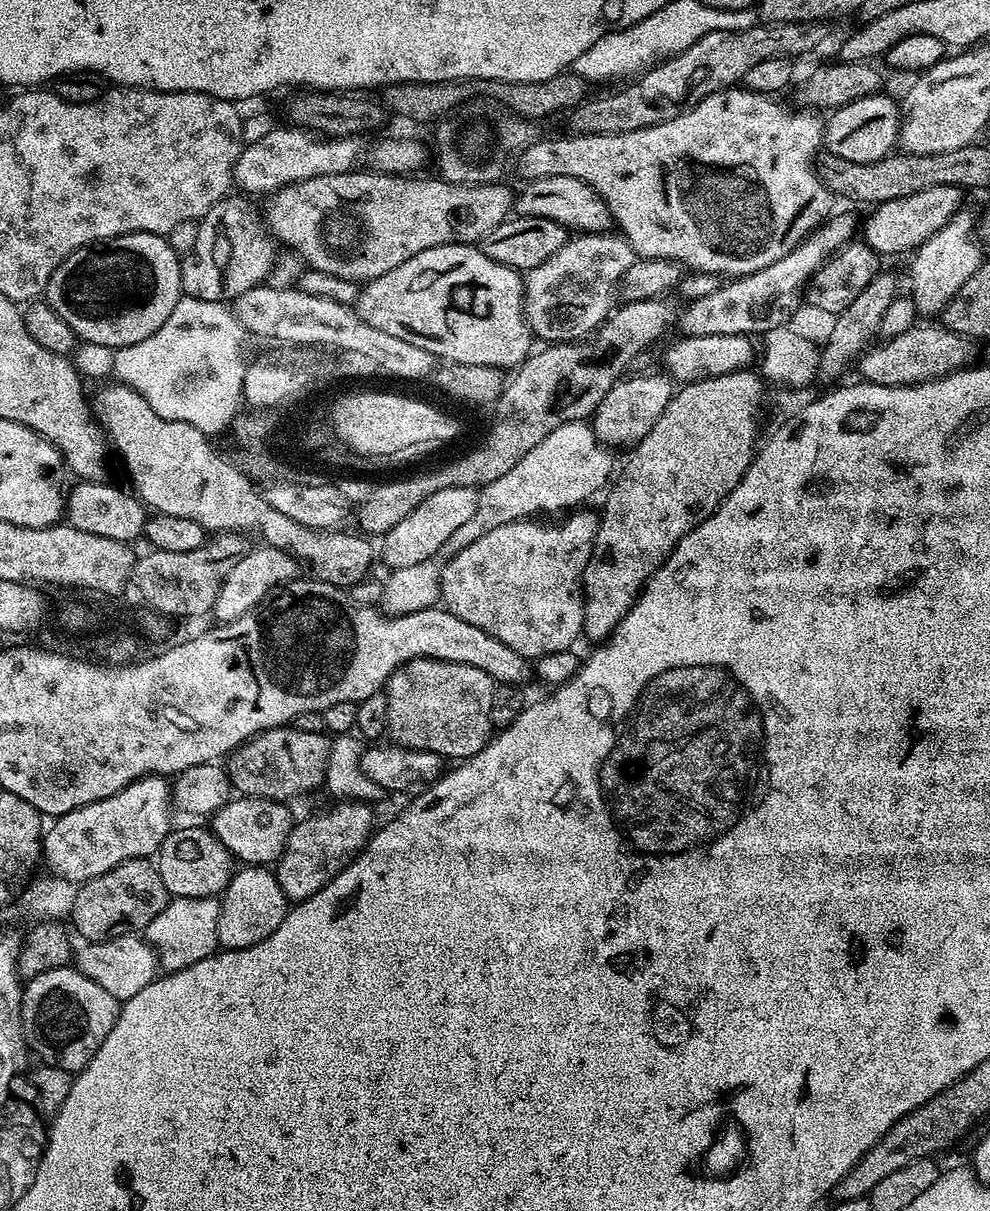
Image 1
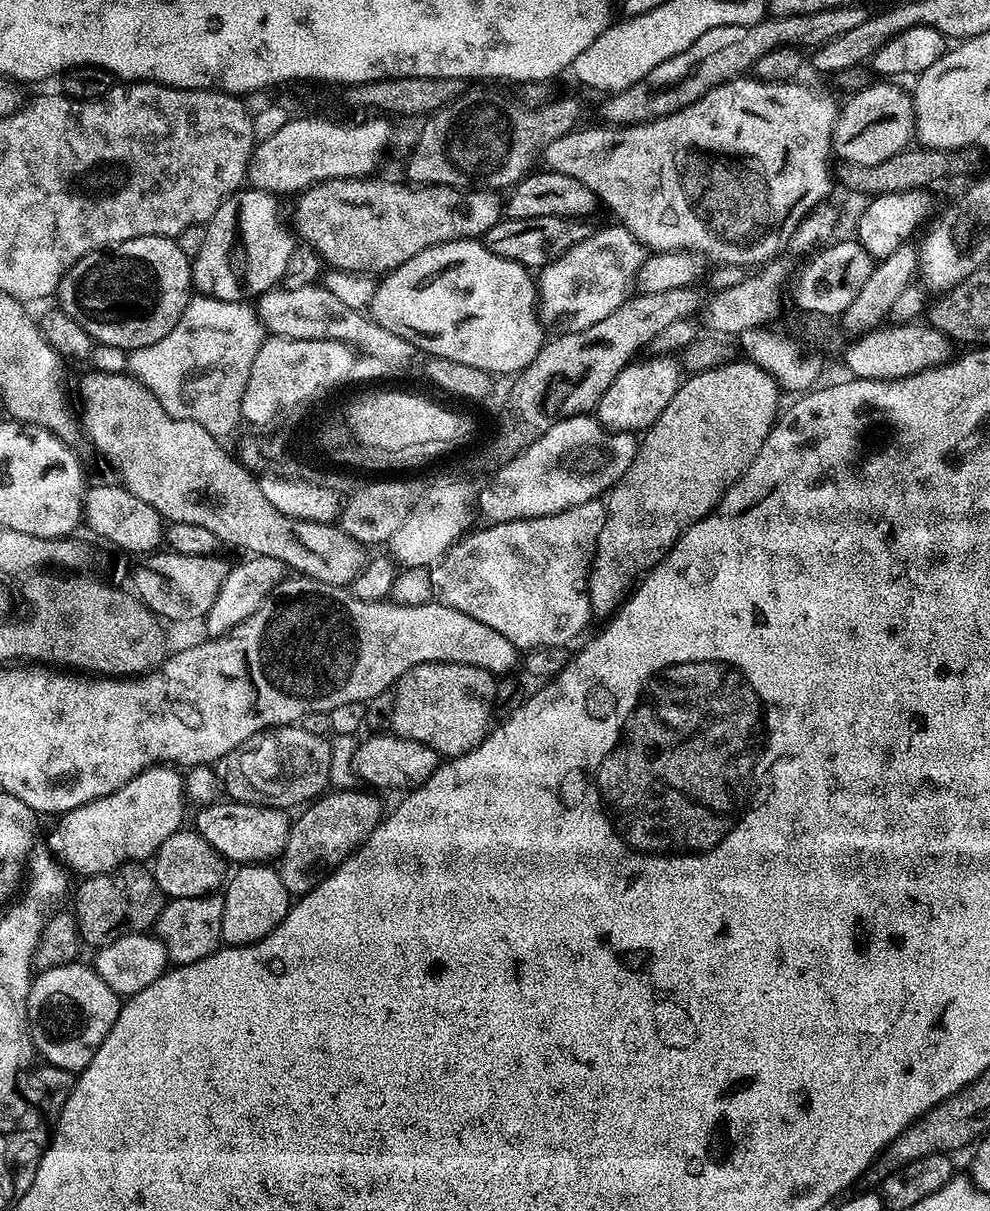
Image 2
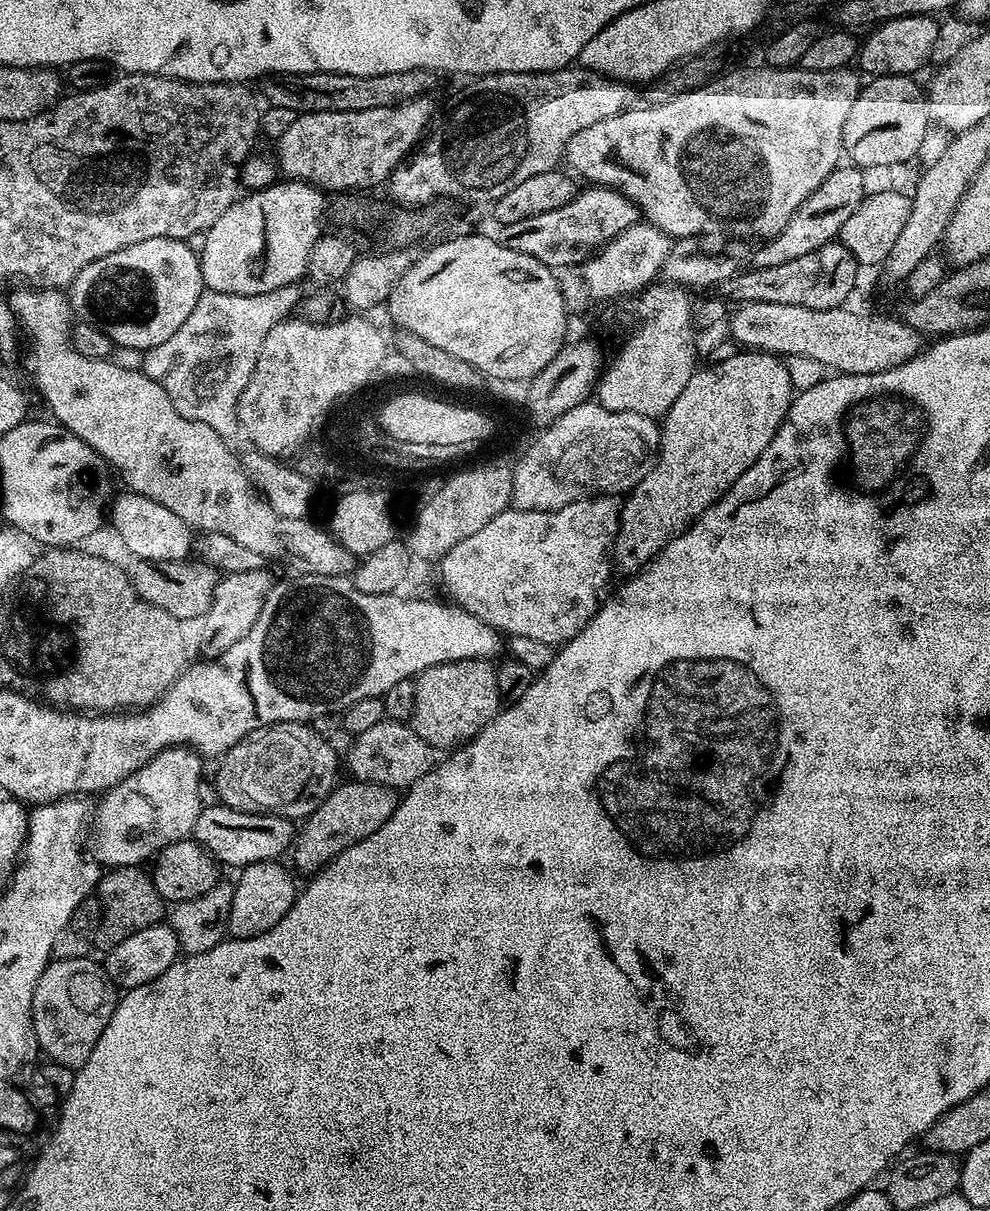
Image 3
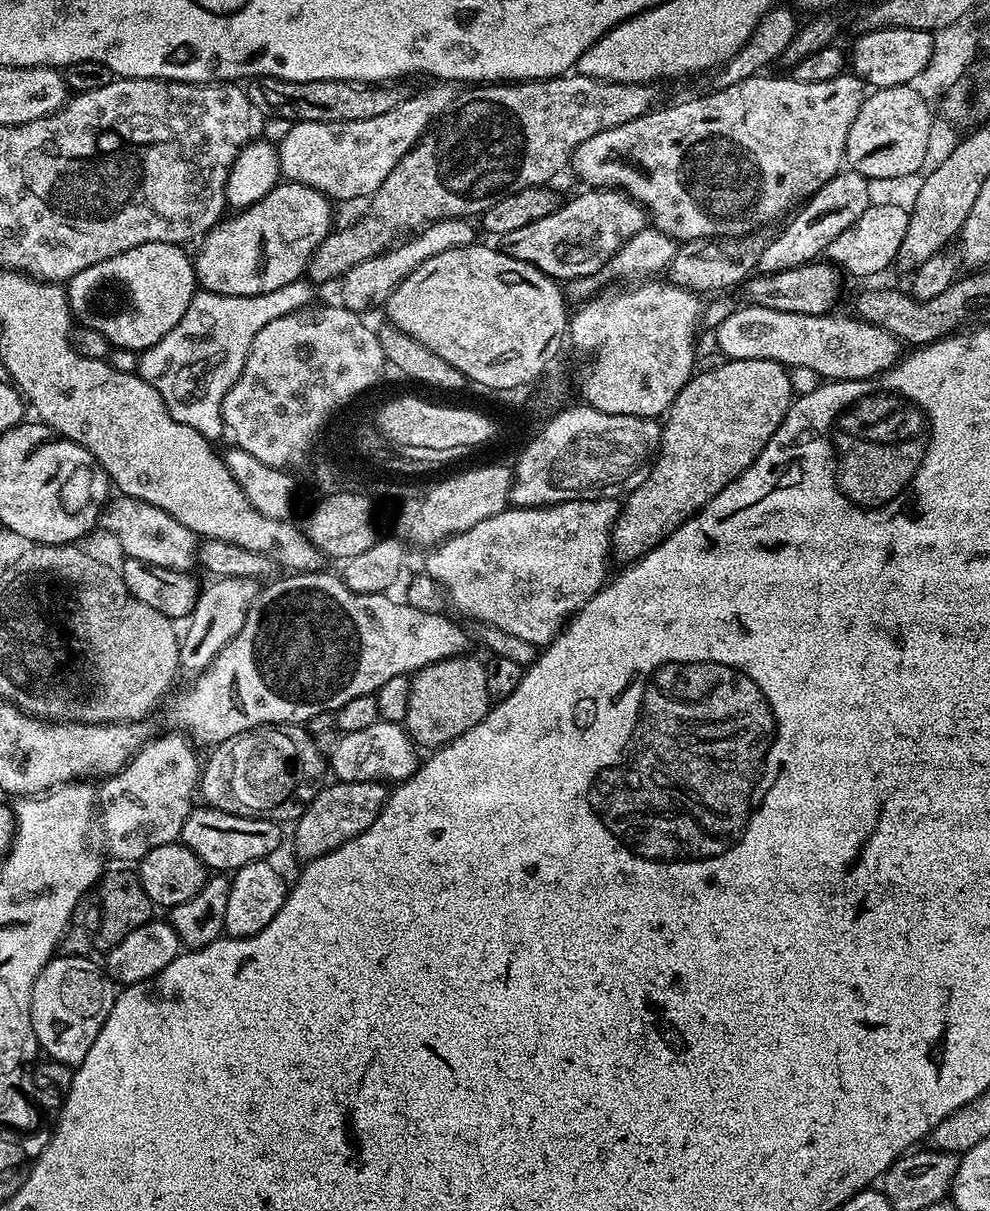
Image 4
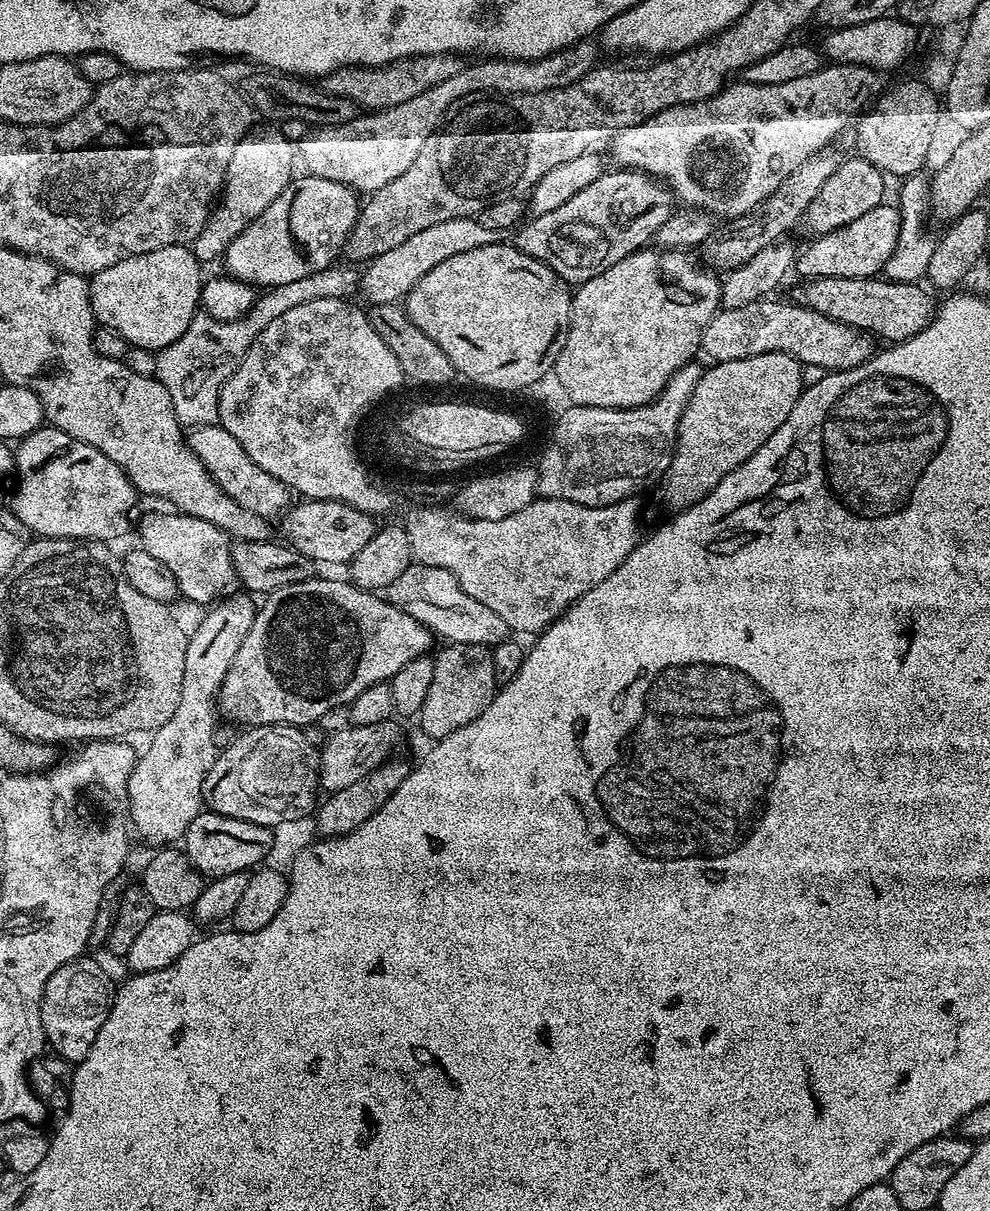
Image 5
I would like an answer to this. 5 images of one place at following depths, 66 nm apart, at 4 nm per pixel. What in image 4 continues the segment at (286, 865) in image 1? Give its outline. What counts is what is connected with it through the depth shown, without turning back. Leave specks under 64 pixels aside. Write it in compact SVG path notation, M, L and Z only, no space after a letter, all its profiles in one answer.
M364 780L361 784L329 783L295 821L296 852L301 861L317 860L350 838L370 830L380 812L387 807L389 795L389 785L379 780Z

